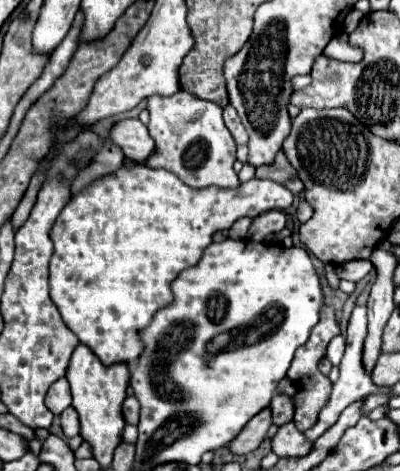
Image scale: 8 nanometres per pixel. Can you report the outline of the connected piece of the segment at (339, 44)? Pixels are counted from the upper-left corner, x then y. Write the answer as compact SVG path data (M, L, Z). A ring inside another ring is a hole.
M339 33L323 51L327 57L331 59L339 59L339 61L349 61L349 63L359 63L363 59L363 51L361 47L355 47L349 43L347 33Z

